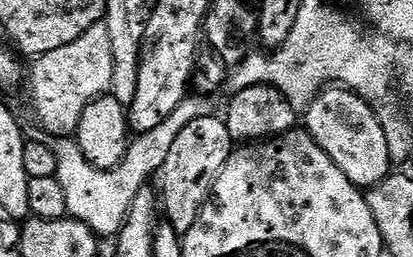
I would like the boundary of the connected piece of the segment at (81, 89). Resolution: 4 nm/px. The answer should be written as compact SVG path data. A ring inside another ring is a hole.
M105 21L94 24L74 44L66 44L66 48L54 48L54 52L46 52L35 59L32 71L27 71L28 98L32 101L32 110L40 121L45 135L75 135L79 126L79 118L83 110L96 98L107 95L111 91L111 77L114 69L114 57L110 46L110 32Z

